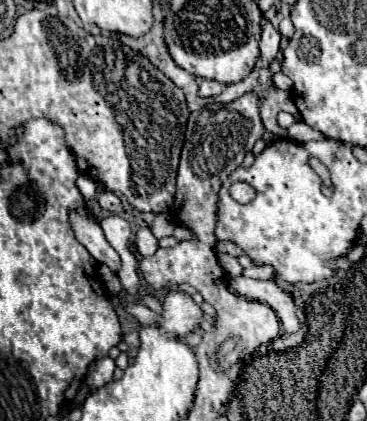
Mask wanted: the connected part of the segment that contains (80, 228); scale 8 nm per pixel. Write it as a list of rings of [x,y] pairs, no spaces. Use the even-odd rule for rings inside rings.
[[[72,209],[68,213],[68,223],[74,231],[74,237],[88,249],[88,253],[98,261],[98,263],[104,263],[108,265],[114,273],[118,273],[120,269],[120,257],[118,253],[114,251],[114,247],[106,241],[104,237],[104,231],[100,227],[98,221],[94,221],[92,217]]]

